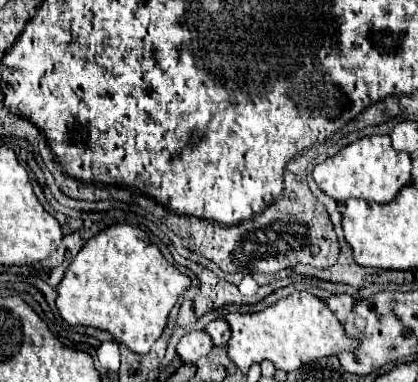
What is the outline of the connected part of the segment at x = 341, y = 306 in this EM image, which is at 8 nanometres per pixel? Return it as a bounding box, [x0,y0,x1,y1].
[326,294,354,322]

